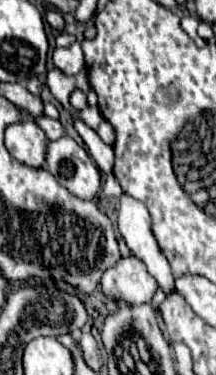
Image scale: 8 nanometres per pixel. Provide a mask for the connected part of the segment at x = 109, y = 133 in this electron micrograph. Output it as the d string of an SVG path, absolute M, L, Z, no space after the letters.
M102 120L96 132L98 132L98 136L100 136L106 144L112 144L114 138L116 138L116 134L114 134L114 130L112 130L112 124L110 124L108 120Z

